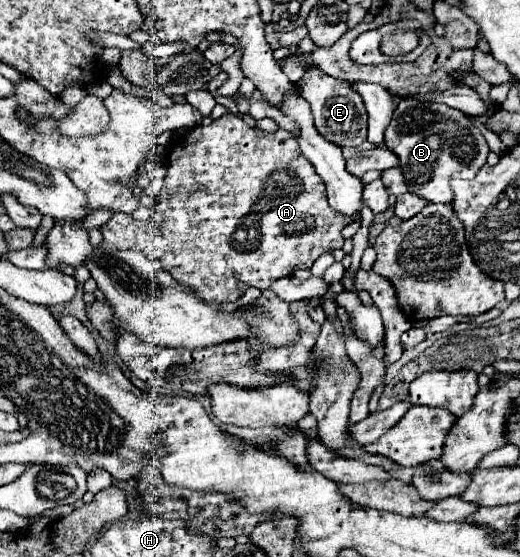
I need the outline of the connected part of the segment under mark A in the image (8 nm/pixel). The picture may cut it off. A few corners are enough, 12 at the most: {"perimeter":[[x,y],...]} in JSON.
{"perimeter":[[226,113],[170,145],[136,249],[216,305],[342,247],[290,131]]}

